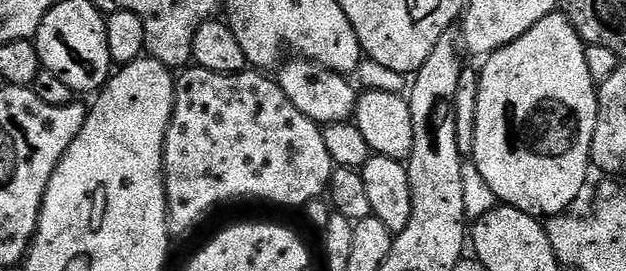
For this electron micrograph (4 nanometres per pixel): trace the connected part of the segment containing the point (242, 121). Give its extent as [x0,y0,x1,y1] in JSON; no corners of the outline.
[163,67,337,233]

